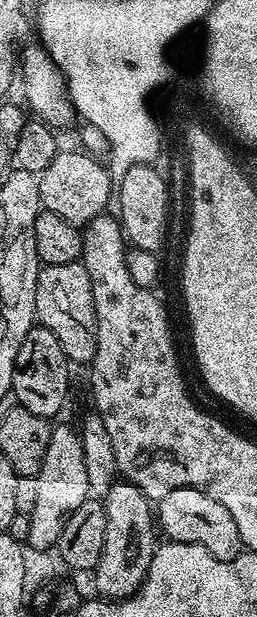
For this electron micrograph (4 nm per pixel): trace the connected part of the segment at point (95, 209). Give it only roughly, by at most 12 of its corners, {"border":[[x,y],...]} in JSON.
{"border":[[84,150],[38,176],[42,209],[78,226],[110,207],[115,180]]}

